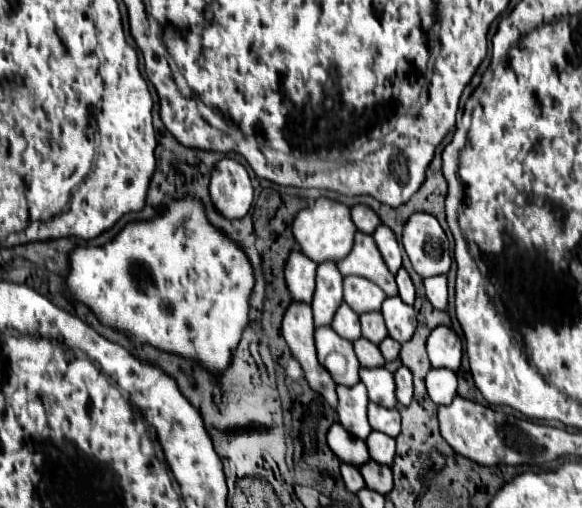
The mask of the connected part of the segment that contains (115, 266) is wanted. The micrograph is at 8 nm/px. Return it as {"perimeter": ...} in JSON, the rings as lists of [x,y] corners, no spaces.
{"perimeter":[[[198,199],[172,201],[160,217],[126,225],[114,241],[100,249],[78,247],[70,261],[72,271],[66,279],[70,287],[68,291],[72,291],[74,299],[86,303],[104,325],[124,331],[138,343],[198,359],[212,373],[230,365],[230,351],[238,345],[242,331],[248,325],[248,299],[254,287],[254,277],[244,251],[208,223]]]}

